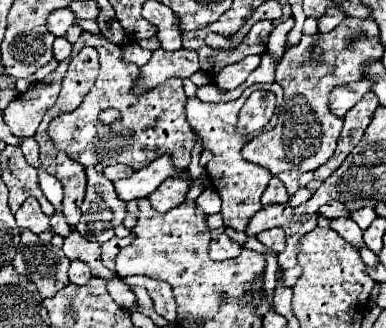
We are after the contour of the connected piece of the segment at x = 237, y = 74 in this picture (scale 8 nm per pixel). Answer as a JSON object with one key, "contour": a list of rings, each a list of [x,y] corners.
{"contour":[[[247,56],[245,60],[243,60],[243,64],[239,62],[239,64],[231,64],[231,66],[227,66],[227,68],[223,68],[221,72],[219,72],[219,76],[217,76],[217,86],[221,88],[221,90],[233,90],[233,88],[237,88],[239,84],[243,84],[245,80],[247,80],[247,76],[259,66],[259,62],[261,62],[261,56]]]}

